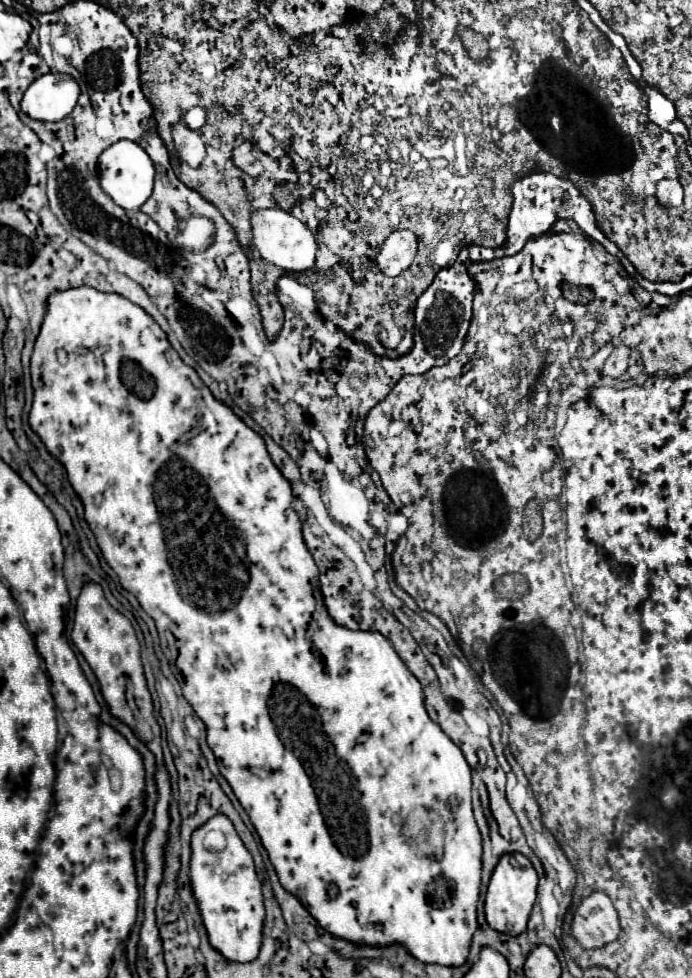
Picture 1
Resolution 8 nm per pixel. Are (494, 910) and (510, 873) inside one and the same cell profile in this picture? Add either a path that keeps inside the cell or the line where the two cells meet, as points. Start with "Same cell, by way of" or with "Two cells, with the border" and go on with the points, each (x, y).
Same cell, by way of (499, 903)

